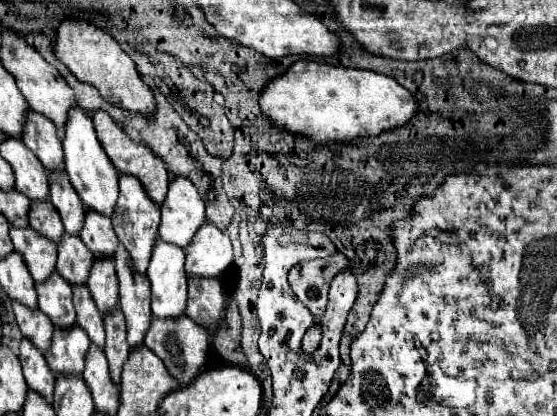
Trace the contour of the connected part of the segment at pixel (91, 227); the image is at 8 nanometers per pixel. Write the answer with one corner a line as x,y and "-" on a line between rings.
87,207
85,223
83,223
79,237
85,241
85,245
91,249
91,253
95,257
113,255
119,245
117,235
113,233
111,219
107,215
101,215
101,213
89,209
89,207

